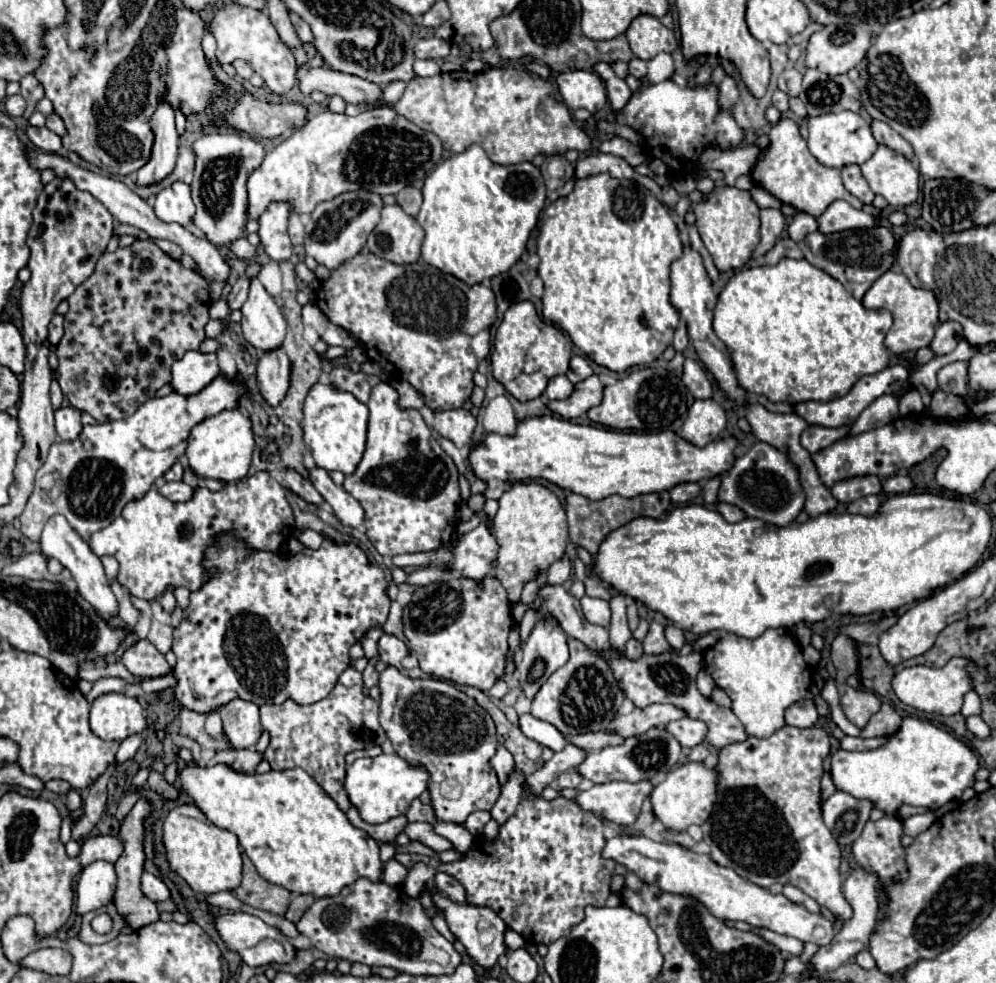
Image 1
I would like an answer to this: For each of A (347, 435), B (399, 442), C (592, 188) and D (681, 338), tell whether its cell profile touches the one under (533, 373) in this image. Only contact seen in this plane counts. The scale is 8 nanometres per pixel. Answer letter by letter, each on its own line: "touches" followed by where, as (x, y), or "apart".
A: apart
B: apart
C: touches (560, 329)
D: apart

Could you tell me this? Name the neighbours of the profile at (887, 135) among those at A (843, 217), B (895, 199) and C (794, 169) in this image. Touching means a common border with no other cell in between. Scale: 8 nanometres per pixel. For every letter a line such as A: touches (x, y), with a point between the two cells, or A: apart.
A: apart
B: touches (897, 152)
C: apart

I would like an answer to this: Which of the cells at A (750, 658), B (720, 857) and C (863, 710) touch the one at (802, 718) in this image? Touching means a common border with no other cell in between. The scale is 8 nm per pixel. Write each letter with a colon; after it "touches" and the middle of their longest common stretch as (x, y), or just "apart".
A: touches (794, 704)
B: touches (801, 728)
C: apart

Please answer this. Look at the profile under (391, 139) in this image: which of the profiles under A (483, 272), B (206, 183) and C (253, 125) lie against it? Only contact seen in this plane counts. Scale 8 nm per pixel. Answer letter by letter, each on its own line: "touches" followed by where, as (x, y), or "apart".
A: touches (433, 169)
B: touches (246, 182)
C: touches (301, 125)

